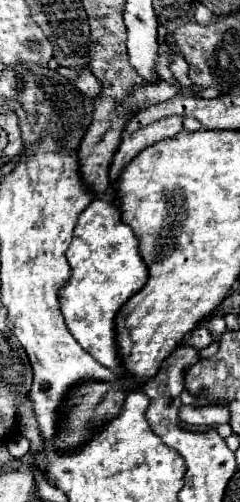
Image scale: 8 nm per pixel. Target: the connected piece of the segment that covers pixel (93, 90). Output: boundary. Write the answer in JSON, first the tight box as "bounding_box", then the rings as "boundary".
{"bounding_box":[76,70,102,100],"boundary":[[[82,70],[82,72],[80,72],[76,86],[78,86],[80,92],[82,92],[84,96],[88,96],[90,100],[96,100],[96,98],[102,94],[102,84],[100,84],[100,80],[98,80],[90,70]]]}

